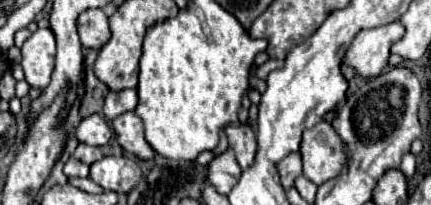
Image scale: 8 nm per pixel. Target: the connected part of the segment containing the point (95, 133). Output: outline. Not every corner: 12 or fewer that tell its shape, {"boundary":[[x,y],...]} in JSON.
{"boundary":[[92,114],[78,124],[76,138],[90,146],[104,146],[112,128]]}

